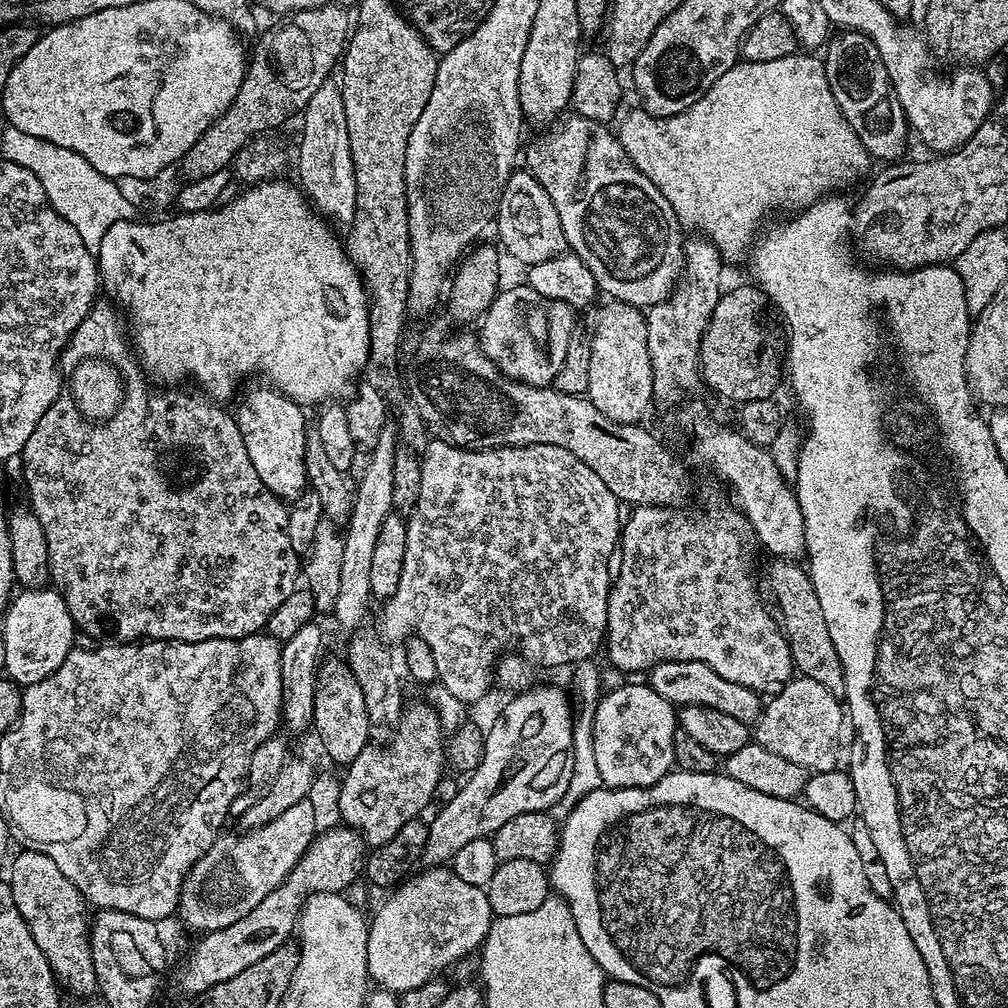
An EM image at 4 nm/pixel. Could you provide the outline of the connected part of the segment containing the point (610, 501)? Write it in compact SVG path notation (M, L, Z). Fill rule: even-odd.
M432 438L429 439L426 450L419 457L422 476L422 490L419 491L418 502L414 506L412 512L406 516L406 523L408 529L406 530L406 558L402 562L402 576L398 578L398 590L394 590L391 598L383 601L380 612L380 629L379 635L385 641L393 642L392 640L400 640L404 642L413 634L415 639L426 642L430 646L430 650L434 654L434 662L436 663L436 674L439 683L444 683L443 691L449 696L458 698L461 702L469 702L468 700L480 700L488 692L488 687L494 684L494 669L497 667L496 655L499 652L504 652L507 648L513 648L512 652L524 657L525 660L531 662L533 665L546 664L550 668L556 668L559 664L569 664L575 666L582 660L593 659L597 654L596 651L601 651L602 645L606 640L606 633L608 631L608 591L612 588L612 581L614 579L613 564L614 557L618 552L618 545L620 543L620 533L622 531L622 512L620 516L620 509L622 504L616 500L614 494L606 488L604 482L598 475L586 466L585 462L579 461L574 454L569 450L564 450L561 446L554 445L522 445L520 447L498 447L498 448L456 448L452 444L447 444L441 440Z

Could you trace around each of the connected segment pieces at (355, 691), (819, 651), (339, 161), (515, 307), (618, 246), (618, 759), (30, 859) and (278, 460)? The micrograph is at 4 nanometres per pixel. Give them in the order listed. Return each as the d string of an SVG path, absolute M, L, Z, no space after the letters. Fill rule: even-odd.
M336 660L325 665L326 674L319 677L314 698L314 714L311 727L316 728L320 740L324 743L324 752L339 766L347 766L362 754L362 750L370 743L371 724L366 714L365 699L358 686L354 674L347 663Z
M773 559L771 563L768 568L767 595L776 599L774 612L790 646L795 671L818 682L824 689L830 690L830 694L843 697L846 678L842 658L838 658L838 650L834 650L834 638L830 638L830 630L826 630L826 617L822 615L822 606L818 606L818 594L814 594L812 577L791 559Z
M335 79L325 80L318 90L314 90L314 98L310 98L305 106L302 119L304 133L300 136L300 149L296 152L299 187L321 217L348 226L355 212L354 162L351 161L341 85Z
M527 283L520 284L505 287L497 293L482 317L478 339L500 373L530 386L549 387L566 358L567 343L576 330L576 312L564 302L538 294Z
M573 115L571 119L557 132L550 133L548 140L538 141L529 150L527 167L550 194L562 220L567 247L590 266L597 289L613 301L632 304L641 310L652 308L672 295L684 270L686 236L681 222L662 190L633 166L613 129L611 132L601 121L587 120L584 116Z
M647 683L624 684L613 692L605 691L592 723L594 755L602 785L609 788L649 788L675 765L673 739L678 727L677 709Z
M27 850L17 851L12 860L12 893L14 906L18 906L18 914L26 922L30 934L34 934L34 942L38 942L38 950L50 962L52 972L65 989L69 988L76 996L88 996L97 991L94 962L92 961L92 943L88 940L90 931L89 913L84 913L86 901L83 894L58 870L54 858L46 858L41 852Z
M271 386L264 388L252 388L244 396L244 404L234 408L236 425L242 434L242 442L246 442L246 454L254 462L254 470L262 478L266 490L274 492L280 500L285 502L295 502L298 497L304 495L305 489L309 487L307 470L304 465L304 455L306 454L306 432L308 424L304 420L301 405L292 401L288 396L283 396Z

